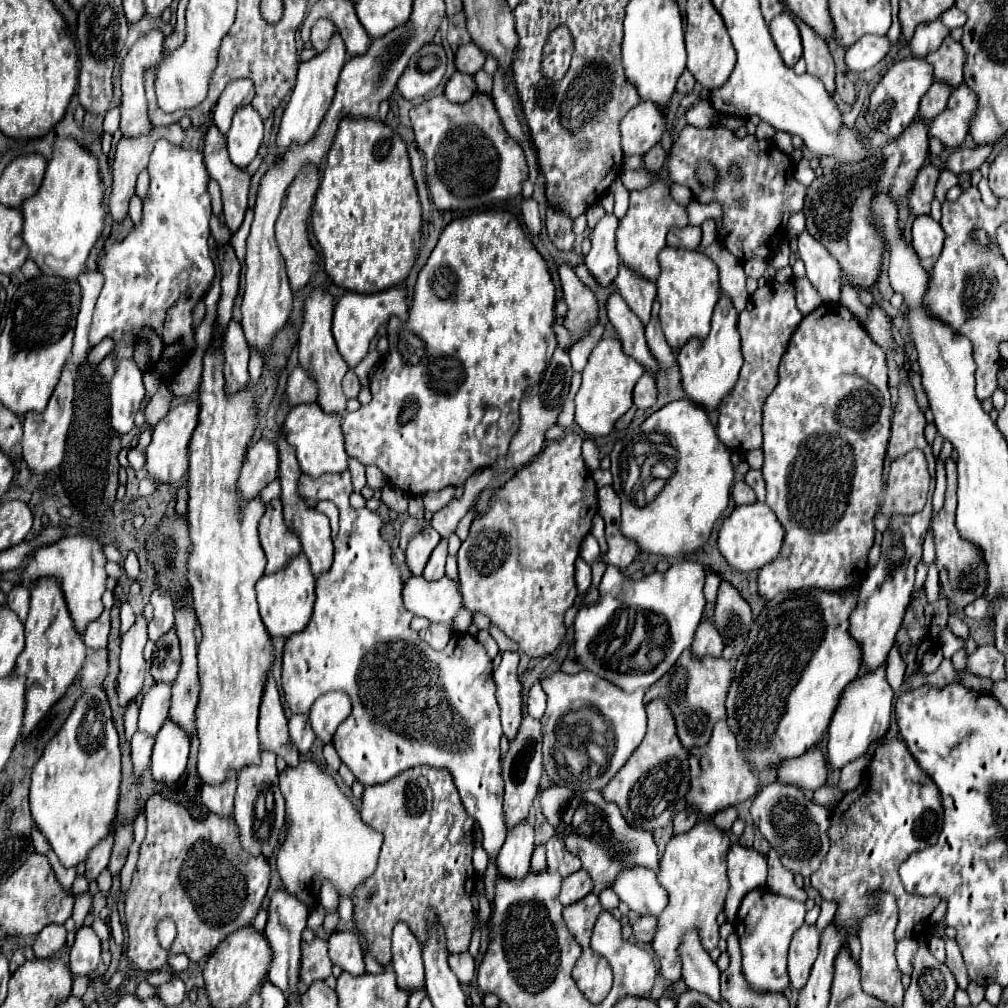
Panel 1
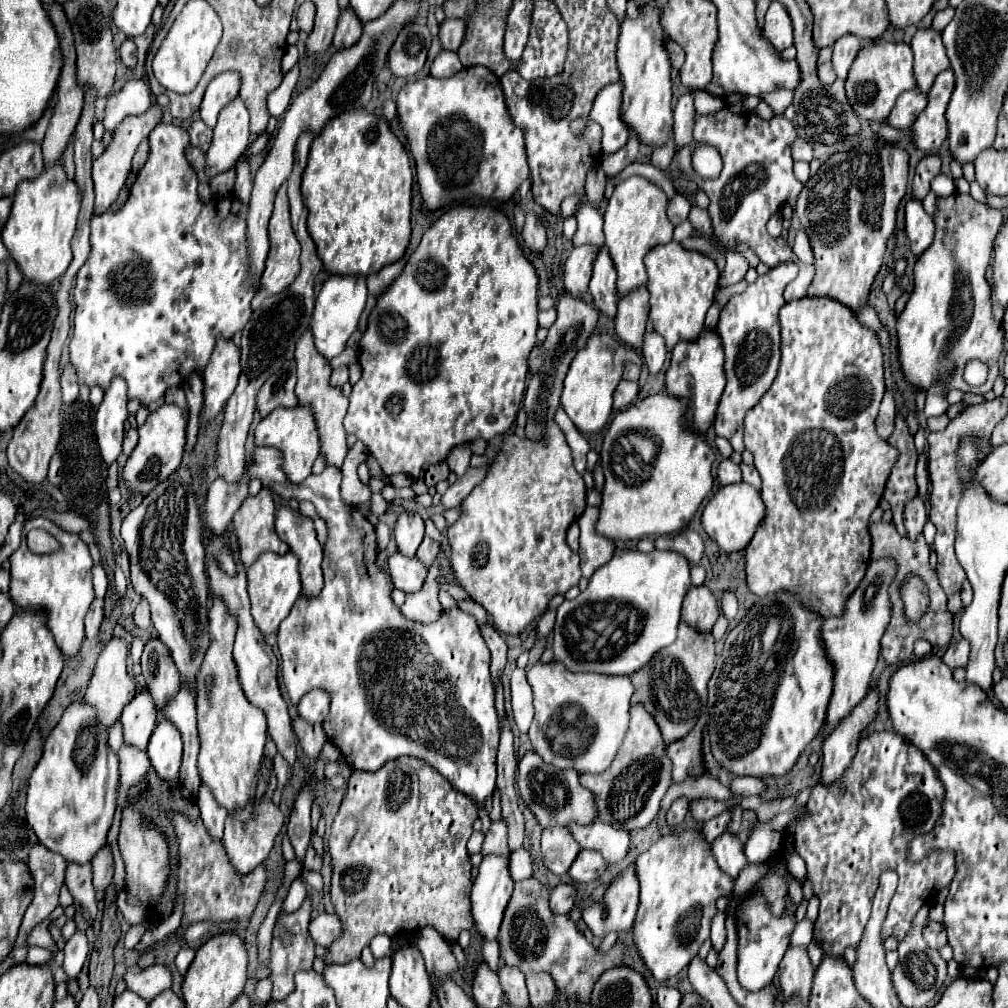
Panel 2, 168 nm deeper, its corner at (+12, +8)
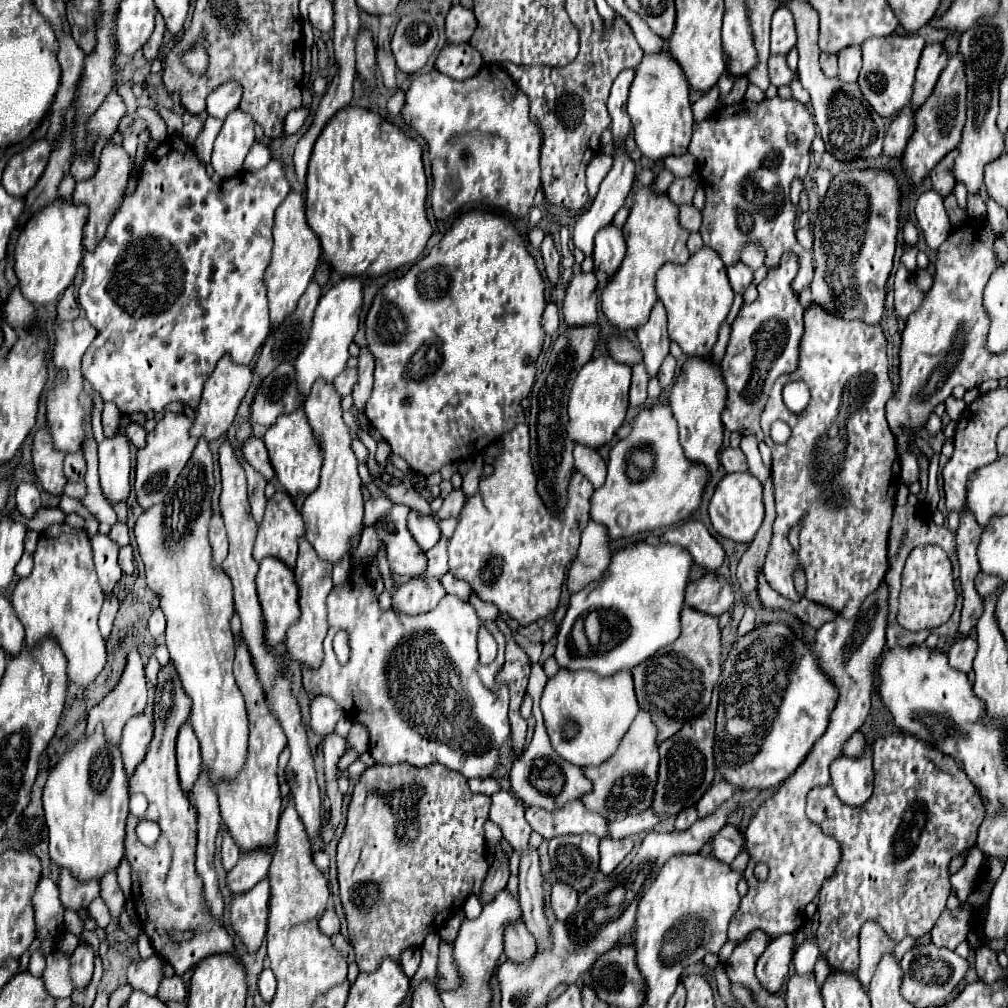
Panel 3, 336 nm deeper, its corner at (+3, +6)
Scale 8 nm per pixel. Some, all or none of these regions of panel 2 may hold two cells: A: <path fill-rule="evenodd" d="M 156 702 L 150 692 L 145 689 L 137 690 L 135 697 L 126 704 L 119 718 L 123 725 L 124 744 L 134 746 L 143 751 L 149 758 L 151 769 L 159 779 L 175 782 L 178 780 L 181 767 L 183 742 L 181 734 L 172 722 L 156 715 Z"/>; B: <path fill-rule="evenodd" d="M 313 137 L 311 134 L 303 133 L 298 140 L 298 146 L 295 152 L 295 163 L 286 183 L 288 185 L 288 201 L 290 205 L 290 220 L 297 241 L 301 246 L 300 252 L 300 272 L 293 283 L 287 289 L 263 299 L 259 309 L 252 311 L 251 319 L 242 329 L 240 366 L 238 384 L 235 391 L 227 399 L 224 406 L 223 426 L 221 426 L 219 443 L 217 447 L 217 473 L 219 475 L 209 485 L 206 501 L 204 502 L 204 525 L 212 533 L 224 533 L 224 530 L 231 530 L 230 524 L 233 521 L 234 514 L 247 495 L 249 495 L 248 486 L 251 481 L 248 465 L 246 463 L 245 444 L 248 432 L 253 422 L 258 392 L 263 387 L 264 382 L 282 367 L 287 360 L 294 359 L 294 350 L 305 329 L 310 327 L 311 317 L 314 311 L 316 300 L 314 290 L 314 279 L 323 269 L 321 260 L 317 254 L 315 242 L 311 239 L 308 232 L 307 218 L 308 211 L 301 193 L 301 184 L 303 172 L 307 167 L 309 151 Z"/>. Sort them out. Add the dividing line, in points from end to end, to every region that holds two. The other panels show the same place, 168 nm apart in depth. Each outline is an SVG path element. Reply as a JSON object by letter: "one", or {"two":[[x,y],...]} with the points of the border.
{"A":{"two":[[159,717],[148,738],[145,746],[146,750]]},"B":{"two":[[246,464],[242,469],[241,475],[235,481],[219,477]]}}

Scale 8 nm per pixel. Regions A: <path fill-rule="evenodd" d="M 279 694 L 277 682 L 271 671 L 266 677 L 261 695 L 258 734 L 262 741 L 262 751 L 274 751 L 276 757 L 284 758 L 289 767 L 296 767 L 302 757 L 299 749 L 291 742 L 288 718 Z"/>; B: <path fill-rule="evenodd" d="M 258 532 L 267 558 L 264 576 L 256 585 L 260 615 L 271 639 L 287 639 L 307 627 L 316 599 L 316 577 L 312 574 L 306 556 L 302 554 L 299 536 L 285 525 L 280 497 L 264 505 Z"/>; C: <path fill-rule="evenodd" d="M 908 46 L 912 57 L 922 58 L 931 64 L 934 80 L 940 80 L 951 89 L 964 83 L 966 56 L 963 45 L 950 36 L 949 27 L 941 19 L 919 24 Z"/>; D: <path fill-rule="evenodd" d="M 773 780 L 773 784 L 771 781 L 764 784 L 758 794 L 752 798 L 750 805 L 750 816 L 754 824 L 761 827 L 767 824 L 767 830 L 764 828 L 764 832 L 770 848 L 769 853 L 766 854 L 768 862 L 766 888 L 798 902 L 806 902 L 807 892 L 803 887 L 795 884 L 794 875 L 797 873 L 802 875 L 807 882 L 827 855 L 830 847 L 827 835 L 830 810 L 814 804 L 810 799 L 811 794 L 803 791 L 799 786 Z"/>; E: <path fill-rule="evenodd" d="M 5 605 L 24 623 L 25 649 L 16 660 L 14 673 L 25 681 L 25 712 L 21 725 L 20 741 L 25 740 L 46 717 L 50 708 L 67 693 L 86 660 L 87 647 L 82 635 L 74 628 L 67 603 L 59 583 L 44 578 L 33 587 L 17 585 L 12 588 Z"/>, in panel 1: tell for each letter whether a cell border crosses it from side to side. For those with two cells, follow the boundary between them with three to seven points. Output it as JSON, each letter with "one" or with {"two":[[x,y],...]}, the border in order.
{"A":"one","B":{"two":[[301,553],[299,552],[281,569],[273,573],[264,574]]},"C":{"two":[[949,35],[936,48],[924,58]]},"D":{"two":[[770,847],[777,852],[780,861],[793,875]]},"E":{"two":[[30,587],[29,608],[24,622]]}}

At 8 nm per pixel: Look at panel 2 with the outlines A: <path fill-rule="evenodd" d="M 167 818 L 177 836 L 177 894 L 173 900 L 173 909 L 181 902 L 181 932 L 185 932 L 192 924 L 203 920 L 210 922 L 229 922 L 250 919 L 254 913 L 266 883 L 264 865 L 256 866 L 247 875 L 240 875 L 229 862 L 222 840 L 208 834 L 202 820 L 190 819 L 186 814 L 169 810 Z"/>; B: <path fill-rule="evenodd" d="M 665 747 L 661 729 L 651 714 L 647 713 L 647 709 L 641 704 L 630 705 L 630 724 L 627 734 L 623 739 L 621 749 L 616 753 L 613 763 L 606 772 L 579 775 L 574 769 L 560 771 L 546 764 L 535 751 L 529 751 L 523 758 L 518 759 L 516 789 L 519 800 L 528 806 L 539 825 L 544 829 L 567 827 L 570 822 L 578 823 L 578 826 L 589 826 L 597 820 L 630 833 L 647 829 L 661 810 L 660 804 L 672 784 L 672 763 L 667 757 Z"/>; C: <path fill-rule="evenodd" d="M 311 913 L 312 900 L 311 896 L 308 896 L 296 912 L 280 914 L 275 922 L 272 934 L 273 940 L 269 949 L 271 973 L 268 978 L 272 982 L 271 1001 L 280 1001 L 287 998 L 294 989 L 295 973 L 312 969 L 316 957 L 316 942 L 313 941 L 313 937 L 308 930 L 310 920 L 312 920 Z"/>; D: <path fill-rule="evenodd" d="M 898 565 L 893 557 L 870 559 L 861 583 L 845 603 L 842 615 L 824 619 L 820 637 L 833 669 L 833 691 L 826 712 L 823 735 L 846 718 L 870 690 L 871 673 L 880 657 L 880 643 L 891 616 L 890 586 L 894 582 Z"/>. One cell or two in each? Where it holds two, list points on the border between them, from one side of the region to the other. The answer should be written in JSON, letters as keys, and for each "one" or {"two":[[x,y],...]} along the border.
{"A":"one","B":{"two":[[580,775],[579,781],[595,798],[595,808],[599,819]]},"C":"one","D":"one"}

